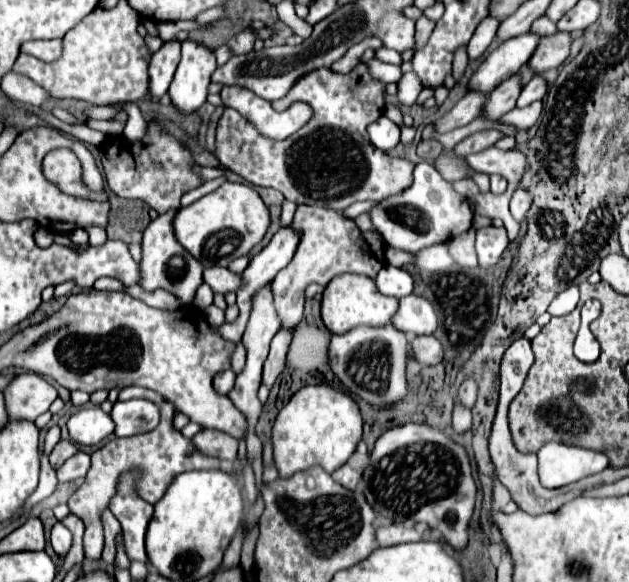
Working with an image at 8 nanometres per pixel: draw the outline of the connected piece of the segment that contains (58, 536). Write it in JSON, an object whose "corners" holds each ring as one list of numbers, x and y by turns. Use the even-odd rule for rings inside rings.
{"corners":[[60,521,56,522,51,530,51,546,55,550,57,556,65,556,69,552,69,548,73,546,73,534]]}

